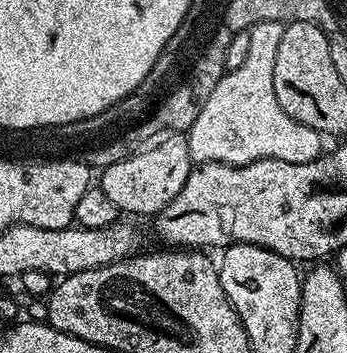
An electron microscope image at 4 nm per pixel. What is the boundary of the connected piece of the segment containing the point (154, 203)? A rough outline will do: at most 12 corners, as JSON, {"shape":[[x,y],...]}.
{"shape":[[172,132],[110,164],[98,185],[125,215],[154,216],[193,169]]}

